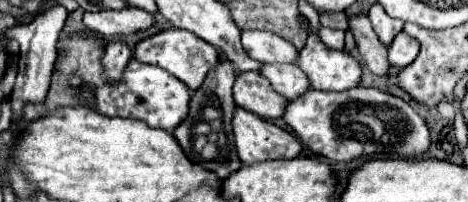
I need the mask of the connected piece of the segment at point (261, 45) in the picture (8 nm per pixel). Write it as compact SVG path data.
M243 31L241 43L247 55L259 63L295 63L297 49L271 31Z

